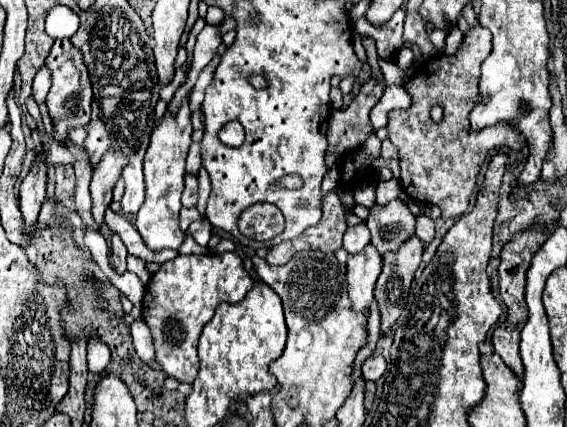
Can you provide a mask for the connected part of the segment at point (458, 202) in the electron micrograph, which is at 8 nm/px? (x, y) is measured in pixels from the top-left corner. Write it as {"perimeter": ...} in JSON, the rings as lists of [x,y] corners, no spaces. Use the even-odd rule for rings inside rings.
{"perimeter":[[[481,25],[473,27],[465,33],[455,55],[435,55],[427,59],[415,77],[405,85],[413,97],[413,105],[405,111],[395,109],[389,113],[389,141],[399,149],[403,191],[411,199],[437,205],[443,219],[459,219],[465,215],[477,185],[477,175],[491,149],[509,147],[519,151],[525,147],[525,137],[515,133],[508,123],[498,123],[477,132],[470,131],[469,111],[479,99],[479,71],[489,53],[491,33]],[[433,105],[439,105],[445,111],[439,123],[429,115]]]}

